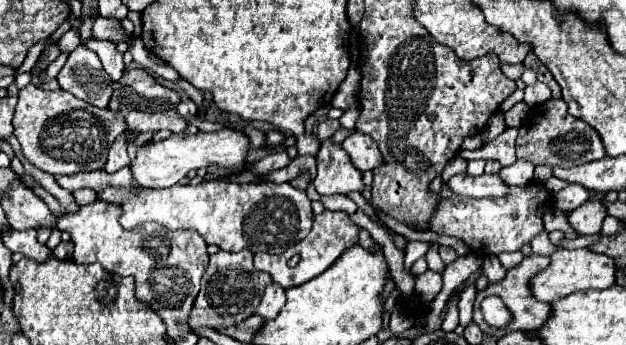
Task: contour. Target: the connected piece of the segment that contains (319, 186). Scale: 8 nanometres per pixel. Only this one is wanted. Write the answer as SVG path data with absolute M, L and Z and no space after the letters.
M332 137L322 141L316 161L318 175L314 179L314 187L320 195L336 195L364 189L362 173L352 165L350 155L342 149L342 145L332 141Z

